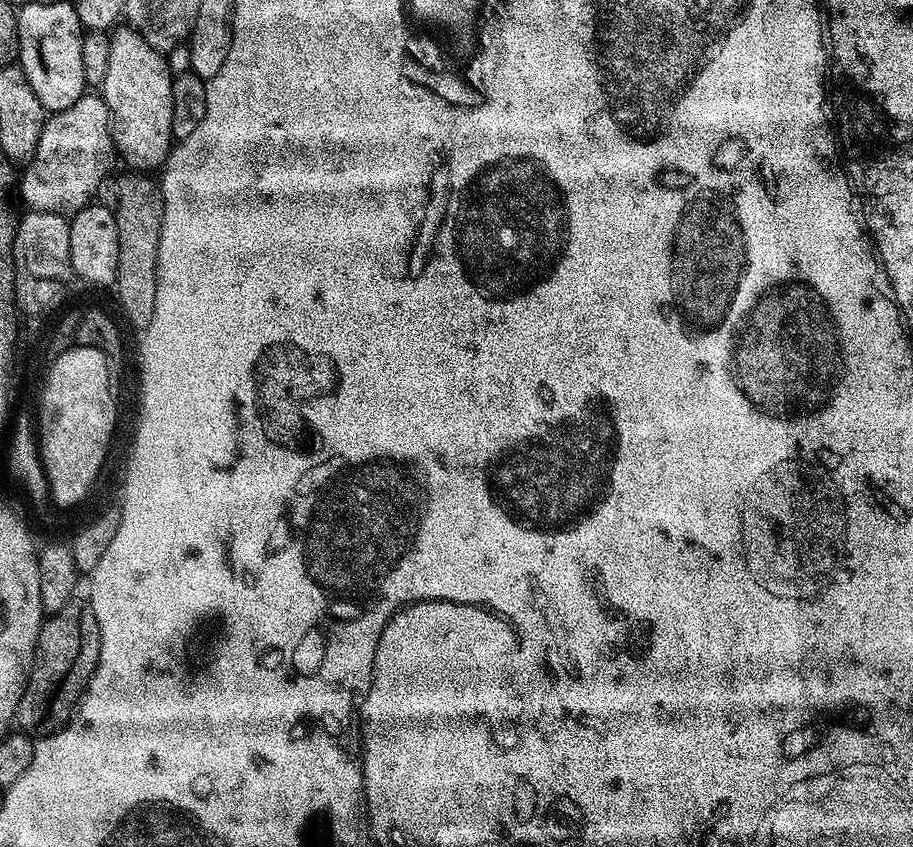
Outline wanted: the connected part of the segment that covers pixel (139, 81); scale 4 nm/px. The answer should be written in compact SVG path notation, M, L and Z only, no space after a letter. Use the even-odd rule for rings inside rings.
M120 26L111 33L110 70L106 70L106 78L102 85L102 95L108 112L112 115L112 143L117 157L120 156L129 164L136 174L152 174L152 171L163 169L172 151L174 139L171 132L171 86L172 71L168 69L168 61L161 53L153 50L144 38L127 26Z

